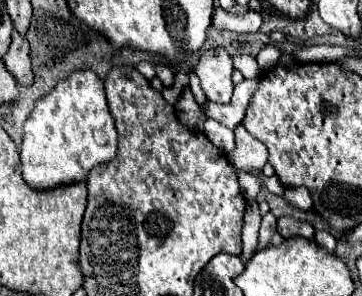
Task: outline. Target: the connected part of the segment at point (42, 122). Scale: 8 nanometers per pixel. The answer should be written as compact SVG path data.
M89 69L73 71L69 77L61 79L45 97L35 103L35 109L23 125L23 143L21 143L21 165L23 179L33 189L53 189L57 185L69 185L75 181L87 179L87 173L99 165L113 159L117 153L117 129L107 107L103 81Z

